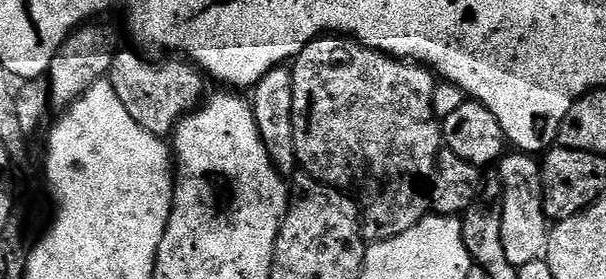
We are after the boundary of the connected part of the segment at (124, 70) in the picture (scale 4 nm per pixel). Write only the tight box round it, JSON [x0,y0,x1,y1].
[106,48,205,138]

